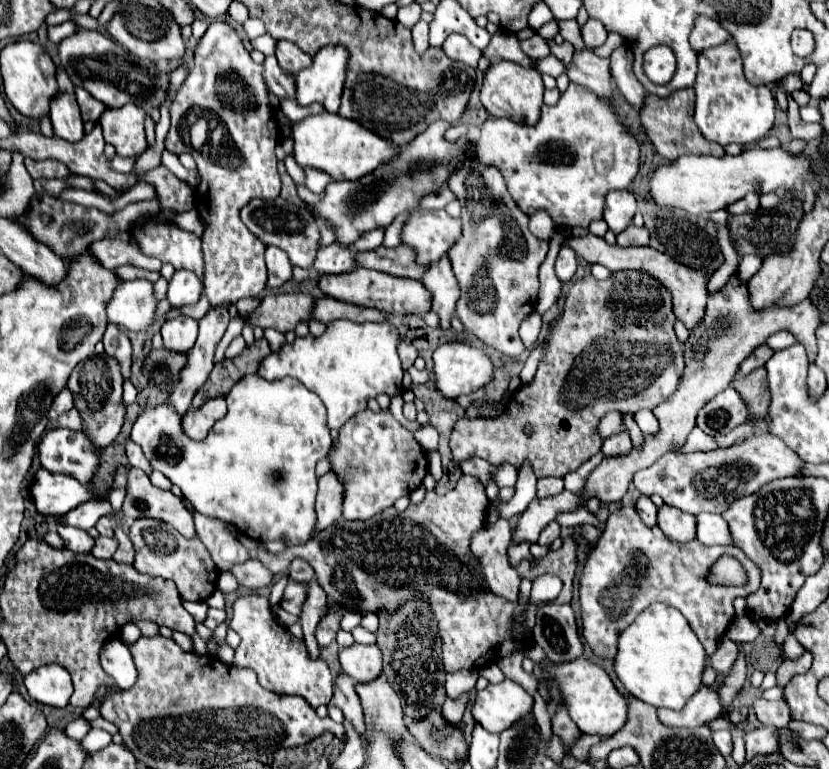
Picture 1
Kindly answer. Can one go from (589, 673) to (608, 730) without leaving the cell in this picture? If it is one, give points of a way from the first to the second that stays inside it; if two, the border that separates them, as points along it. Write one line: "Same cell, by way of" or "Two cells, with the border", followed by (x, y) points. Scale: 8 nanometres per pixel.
Same cell, by way of (594, 701)

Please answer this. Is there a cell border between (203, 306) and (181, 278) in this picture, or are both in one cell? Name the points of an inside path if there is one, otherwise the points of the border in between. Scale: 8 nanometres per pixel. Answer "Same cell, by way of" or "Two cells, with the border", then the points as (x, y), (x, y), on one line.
Two cells, with the border (174, 308), (181, 308), (196, 303), (203, 291)

